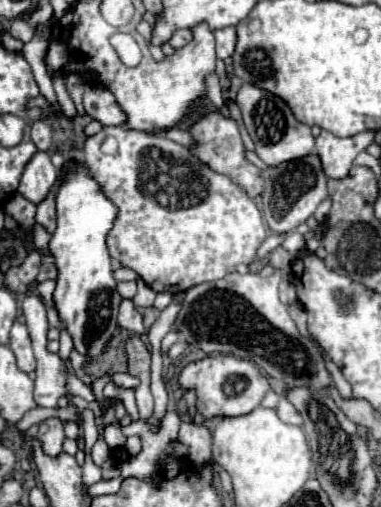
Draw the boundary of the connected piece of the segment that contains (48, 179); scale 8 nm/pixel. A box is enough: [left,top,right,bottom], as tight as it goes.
[17,151,57,205]

